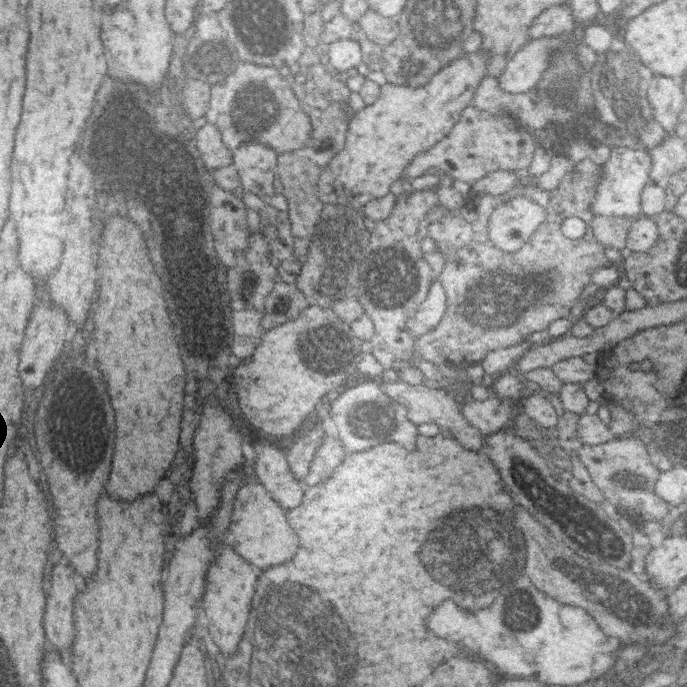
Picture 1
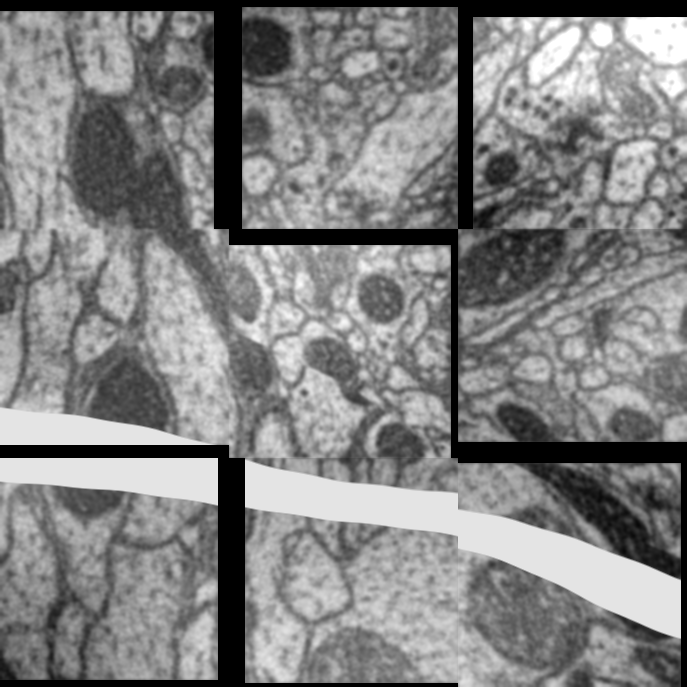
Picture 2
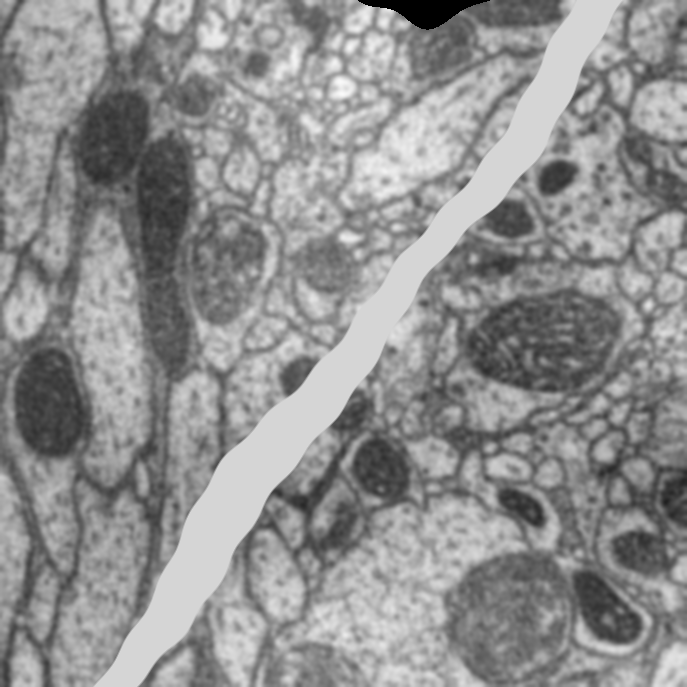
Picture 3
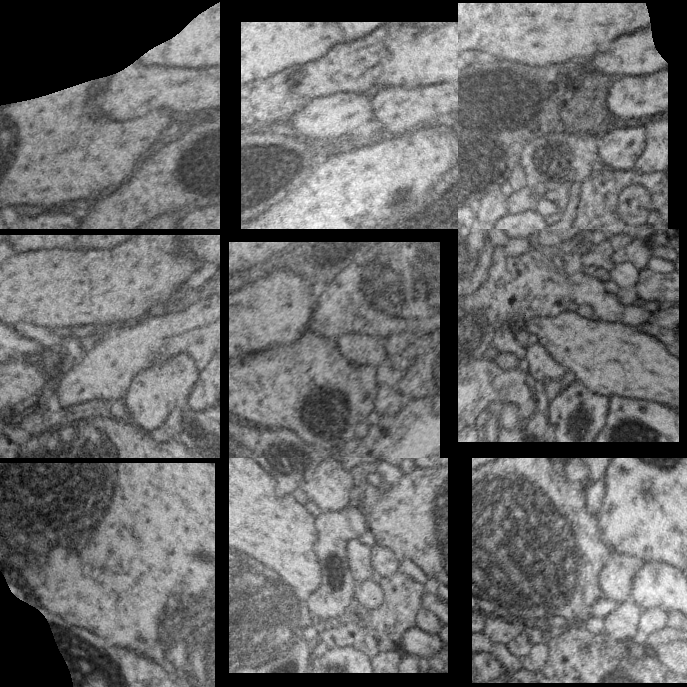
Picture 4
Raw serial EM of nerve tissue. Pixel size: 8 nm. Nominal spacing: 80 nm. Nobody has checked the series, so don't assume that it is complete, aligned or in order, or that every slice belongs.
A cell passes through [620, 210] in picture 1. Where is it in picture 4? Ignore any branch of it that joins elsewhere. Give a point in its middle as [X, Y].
[671, 590]

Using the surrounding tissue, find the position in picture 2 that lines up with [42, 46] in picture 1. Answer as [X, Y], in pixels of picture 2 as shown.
[12, 77]

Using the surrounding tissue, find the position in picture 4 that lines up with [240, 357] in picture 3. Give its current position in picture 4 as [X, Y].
[324, 336]

